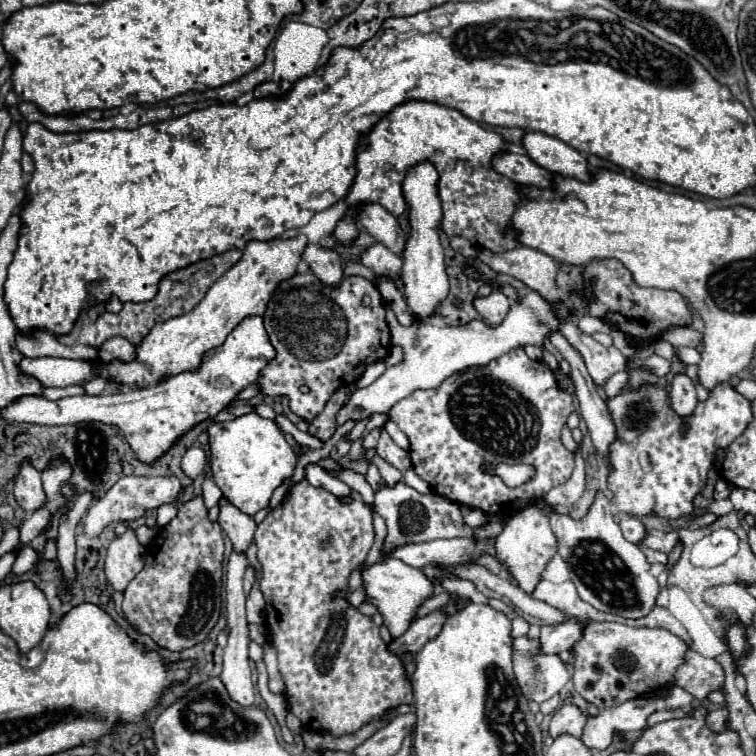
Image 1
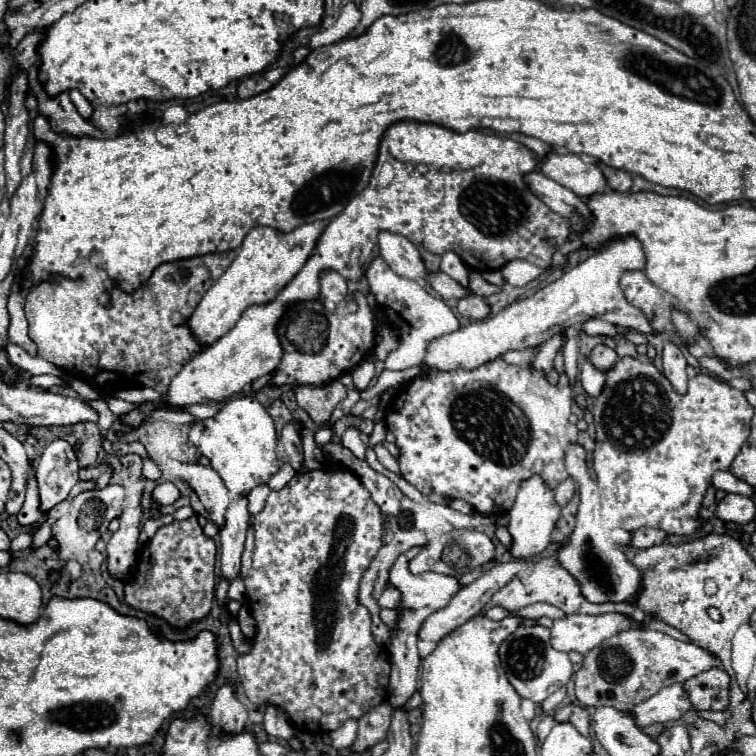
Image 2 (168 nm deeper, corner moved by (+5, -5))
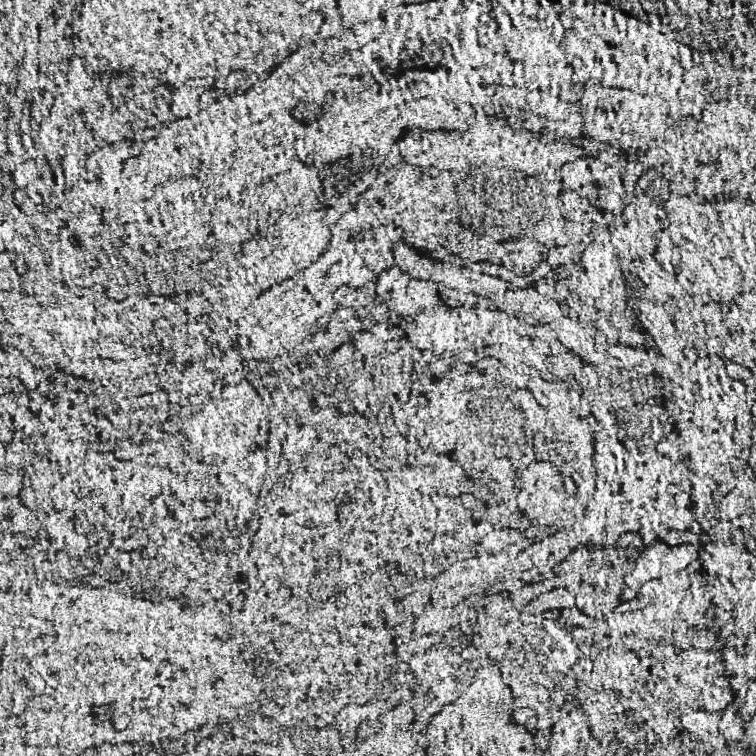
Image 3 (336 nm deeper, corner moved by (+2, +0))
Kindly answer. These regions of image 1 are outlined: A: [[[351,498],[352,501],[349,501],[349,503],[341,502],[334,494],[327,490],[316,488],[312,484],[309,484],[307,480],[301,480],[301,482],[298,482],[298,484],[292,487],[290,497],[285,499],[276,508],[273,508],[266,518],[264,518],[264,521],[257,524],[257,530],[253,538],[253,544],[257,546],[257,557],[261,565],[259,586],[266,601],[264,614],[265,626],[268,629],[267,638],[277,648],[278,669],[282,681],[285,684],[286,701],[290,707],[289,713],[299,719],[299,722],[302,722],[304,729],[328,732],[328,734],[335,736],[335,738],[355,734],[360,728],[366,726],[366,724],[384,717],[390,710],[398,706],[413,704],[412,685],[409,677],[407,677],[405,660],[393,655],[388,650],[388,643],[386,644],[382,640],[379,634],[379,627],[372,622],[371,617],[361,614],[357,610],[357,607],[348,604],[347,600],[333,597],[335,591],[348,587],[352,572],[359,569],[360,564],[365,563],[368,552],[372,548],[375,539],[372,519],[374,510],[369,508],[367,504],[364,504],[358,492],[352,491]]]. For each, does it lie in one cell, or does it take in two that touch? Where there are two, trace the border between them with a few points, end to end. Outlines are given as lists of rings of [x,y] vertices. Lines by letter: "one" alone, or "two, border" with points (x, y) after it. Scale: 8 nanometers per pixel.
A: one

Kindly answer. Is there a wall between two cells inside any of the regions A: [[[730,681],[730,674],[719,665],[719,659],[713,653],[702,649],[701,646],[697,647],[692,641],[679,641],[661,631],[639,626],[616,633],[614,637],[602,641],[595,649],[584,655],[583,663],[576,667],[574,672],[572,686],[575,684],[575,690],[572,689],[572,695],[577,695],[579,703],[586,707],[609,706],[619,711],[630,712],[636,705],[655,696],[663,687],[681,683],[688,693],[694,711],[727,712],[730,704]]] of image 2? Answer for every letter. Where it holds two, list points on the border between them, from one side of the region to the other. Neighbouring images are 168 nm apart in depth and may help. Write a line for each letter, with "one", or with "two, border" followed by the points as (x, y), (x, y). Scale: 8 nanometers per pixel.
A: two, border (719, 665), (704, 670), (681, 683)

